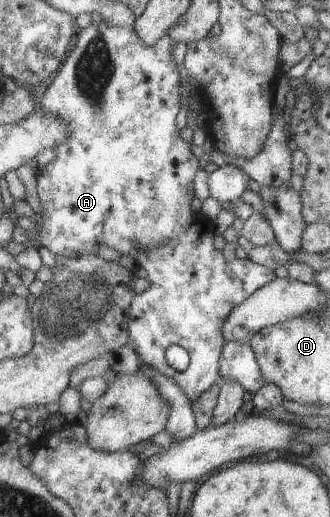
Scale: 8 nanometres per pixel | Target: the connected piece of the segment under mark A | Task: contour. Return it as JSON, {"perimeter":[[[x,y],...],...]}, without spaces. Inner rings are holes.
{"perimeter":[[[100,20],[97,25],[90,22],[78,33],[76,43],[73,43],[72,49],[63,59],[54,80],[45,89],[38,104],[39,108],[56,114],[67,125],[69,136],[61,144],[51,148],[56,154],[55,159],[46,163],[42,167],[42,173],[36,175],[37,195],[40,205],[44,209],[37,237],[41,245],[46,247],[50,253],[62,257],[68,257],[72,254],[96,253],[97,244],[104,244],[116,250],[120,255],[129,255],[137,267],[146,271],[145,279],[149,283],[148,287],[131,299],[130,309],[127,311],[129,345],[142,359],[142,364],[146,364],[153,370],[169,377],[192,403],[210,385],[220,381],[219,357],[224,345],[226,345],[223,340],[222,325],[226,321],[227,315],[234,307],[240,305],[243,299],[250,297],[260,286],[270,282],[274,274],[272,269],[254,263],[252,260],[234,258],[226,261],[220,247],[216,247],[216,232],[212,221],[200,212],[192,211],[192,198],[194,197],[192,183],[196,183],[196,171],[201,169],[200,155],[196,155],[196,151],[192,151],[192,143],[188,143],[188,139],[184,139],[184,135],[180,135],[180,127],[176,127],[176,119],[180,119],[180,111],[184,111],[184,103],[180,103],[180,67],[175,65],[175,60],[171,56],[172,50],[175,50],[175,43],[176,41],[166,33],[158,41],[147,46],[136,35],[133,26],[109,26],[104,20]],[[169,345],[179,345],[184,348],[189,357],[186,369],[176,371],[166,364],[164,351]]]}

